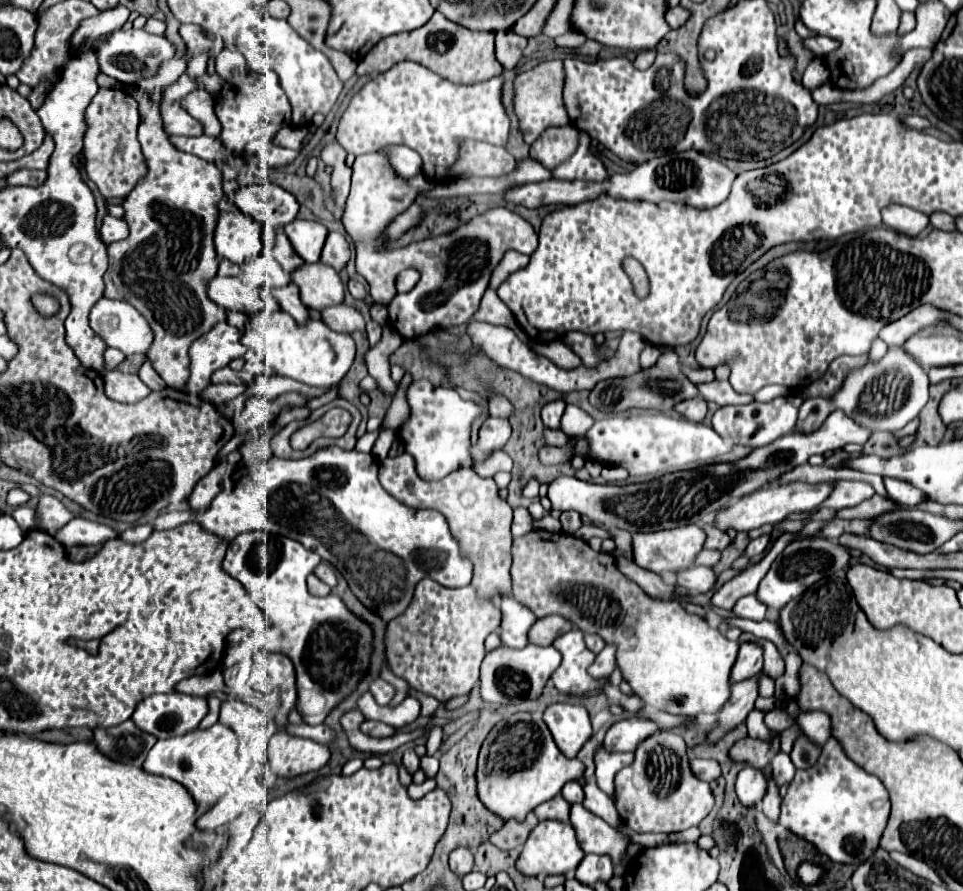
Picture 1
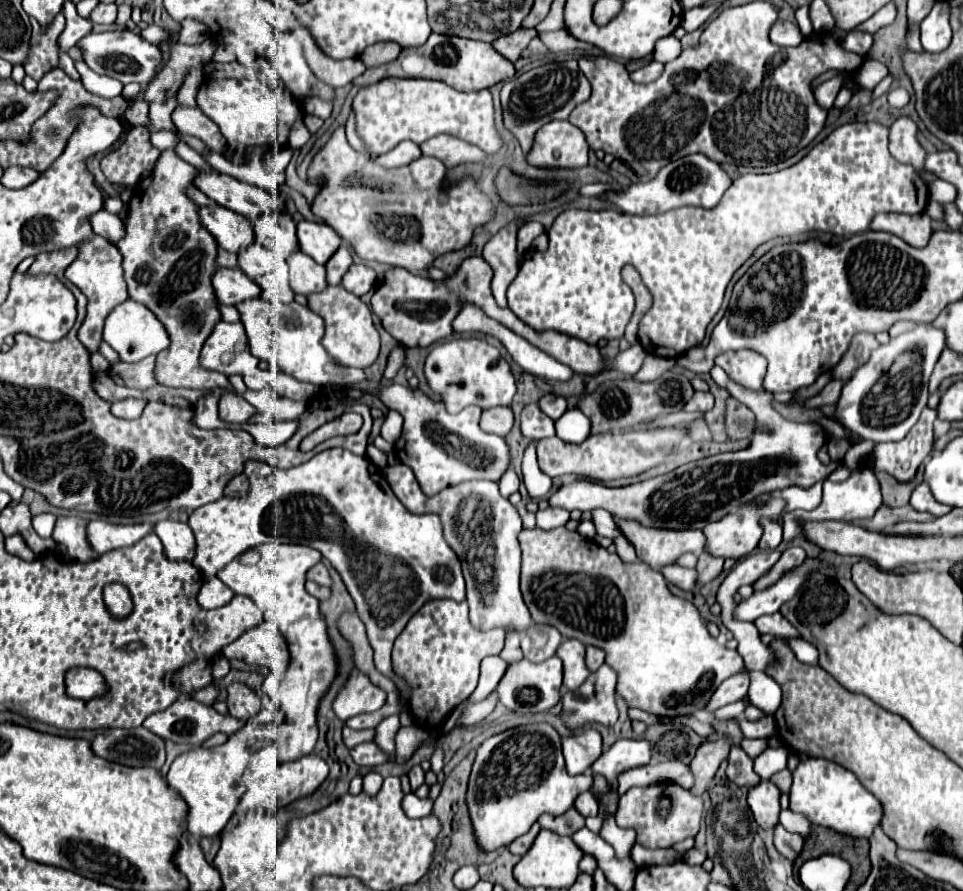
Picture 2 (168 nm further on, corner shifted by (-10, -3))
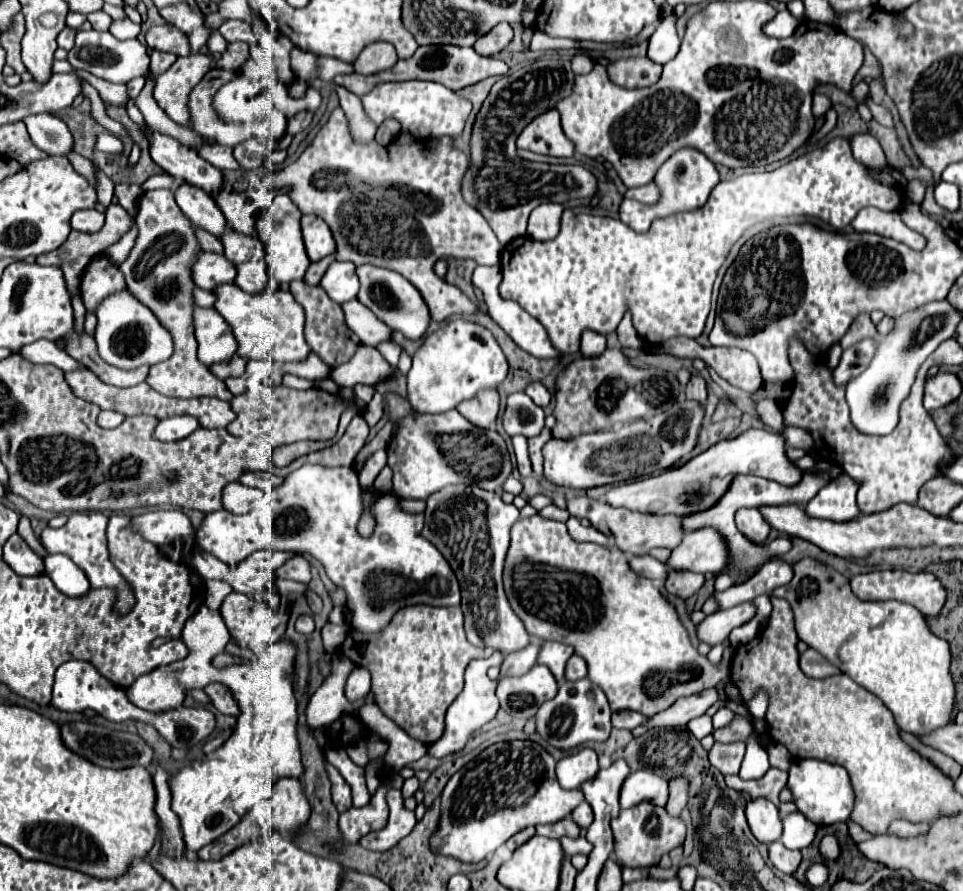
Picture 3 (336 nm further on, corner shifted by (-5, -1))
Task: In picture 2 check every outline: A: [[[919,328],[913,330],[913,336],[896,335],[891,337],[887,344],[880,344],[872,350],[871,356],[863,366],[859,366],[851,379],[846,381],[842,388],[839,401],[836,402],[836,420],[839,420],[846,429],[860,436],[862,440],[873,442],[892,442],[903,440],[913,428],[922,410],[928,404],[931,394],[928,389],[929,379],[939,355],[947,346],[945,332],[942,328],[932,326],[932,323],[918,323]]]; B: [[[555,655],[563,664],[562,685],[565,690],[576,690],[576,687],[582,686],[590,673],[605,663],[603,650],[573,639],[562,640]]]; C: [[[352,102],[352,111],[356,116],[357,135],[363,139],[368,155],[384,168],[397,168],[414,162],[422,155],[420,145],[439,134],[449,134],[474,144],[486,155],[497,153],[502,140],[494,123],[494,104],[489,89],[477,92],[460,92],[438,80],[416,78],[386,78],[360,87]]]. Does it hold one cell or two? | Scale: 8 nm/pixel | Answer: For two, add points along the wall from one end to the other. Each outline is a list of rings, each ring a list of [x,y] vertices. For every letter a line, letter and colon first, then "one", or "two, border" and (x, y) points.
A: one
B: two, border (586, 645), (583, 660), (589, 673)
C: two, border (419, 145), (415, 141), (403, 138), (391, 149), (375, 158)

